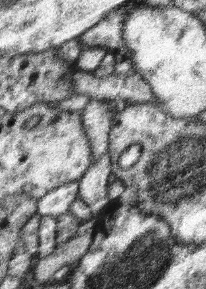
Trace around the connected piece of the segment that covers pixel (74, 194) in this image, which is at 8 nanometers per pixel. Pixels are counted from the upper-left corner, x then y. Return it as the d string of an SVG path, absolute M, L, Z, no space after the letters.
M81 180L63 184L39 200L39 214L44 217L59 217L71 213L74 202L81 196Z

